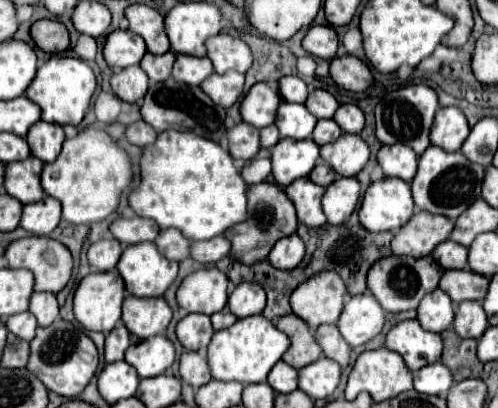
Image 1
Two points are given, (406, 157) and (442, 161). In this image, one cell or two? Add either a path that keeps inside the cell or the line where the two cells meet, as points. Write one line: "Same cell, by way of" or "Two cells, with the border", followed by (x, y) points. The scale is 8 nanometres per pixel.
Two cells, with the border (410, 183), (414, 179), (414, 176), (416, 176), (417, 174), (419, 155)

